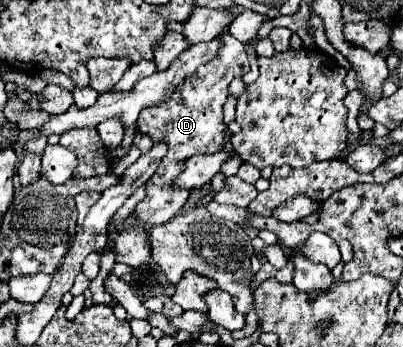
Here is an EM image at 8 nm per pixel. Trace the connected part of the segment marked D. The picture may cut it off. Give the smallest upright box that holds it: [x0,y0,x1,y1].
[133,34,250,225]

